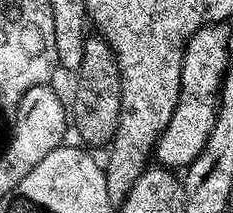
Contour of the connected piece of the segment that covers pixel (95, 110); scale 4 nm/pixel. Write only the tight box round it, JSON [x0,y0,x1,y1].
[74,36,122,147]

